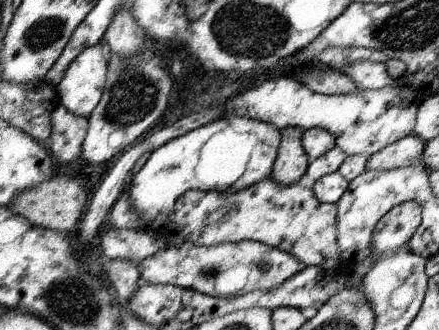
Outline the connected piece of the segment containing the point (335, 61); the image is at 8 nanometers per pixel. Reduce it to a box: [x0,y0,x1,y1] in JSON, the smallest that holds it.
[317,47,388,69]

